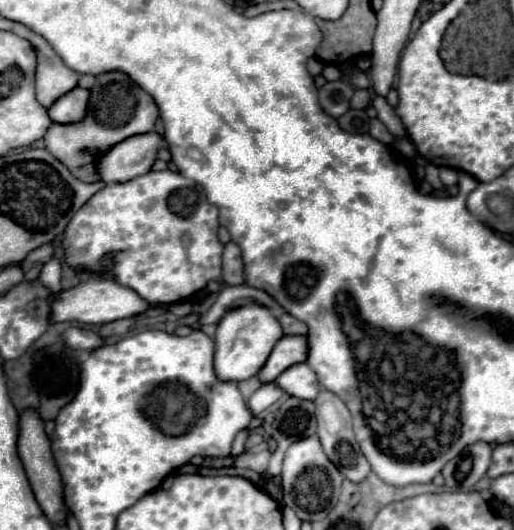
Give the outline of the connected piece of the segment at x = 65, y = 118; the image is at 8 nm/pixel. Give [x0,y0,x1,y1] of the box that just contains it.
[47,86,89,124]

